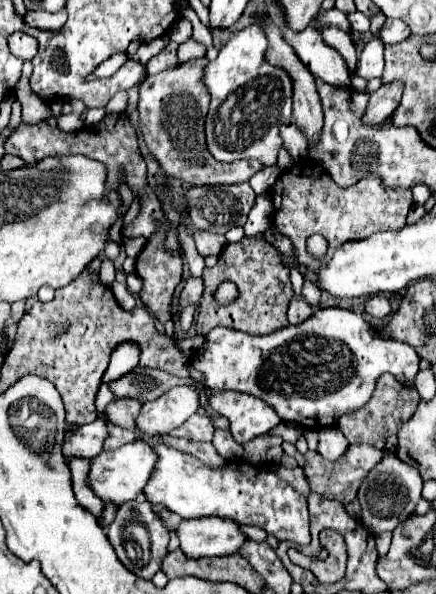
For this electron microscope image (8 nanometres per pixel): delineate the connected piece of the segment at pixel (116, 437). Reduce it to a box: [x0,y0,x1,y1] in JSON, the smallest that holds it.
[104,426,136,450]

